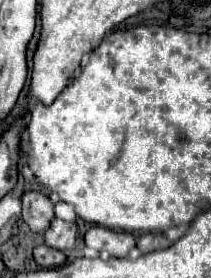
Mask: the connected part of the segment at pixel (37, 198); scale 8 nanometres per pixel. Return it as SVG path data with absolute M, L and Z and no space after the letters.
M38 190L26 192L22 196L22 218L32 232L44 232L54 218L54 202Z

